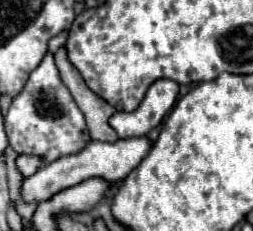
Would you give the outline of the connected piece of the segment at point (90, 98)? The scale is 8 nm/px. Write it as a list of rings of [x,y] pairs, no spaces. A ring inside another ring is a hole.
[[[59,47],[59,51],[55,53],[55,63],[57,63],[57,69],[61,73],[63,83],[69,87],[75,103],[79,105],[79,109],[83,111],[83,115],[87,119],[87,129],[89,129],[91,139],[115,143],[119,137],[117,137],[117,133],[107,123],[109,117],[115,113],[115,107],[111,107],[107,101],[97,97],[85,85],[81,73],[67,59],[67,49],[65,47]]]

